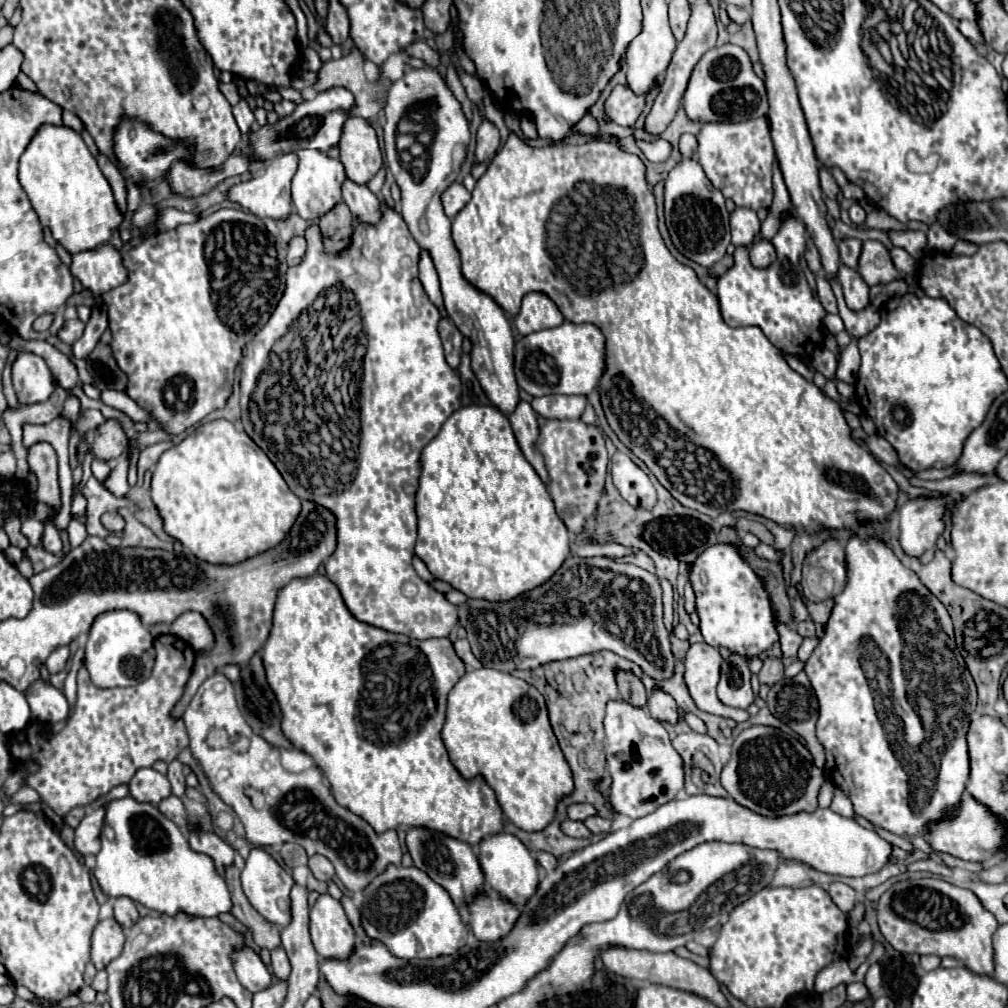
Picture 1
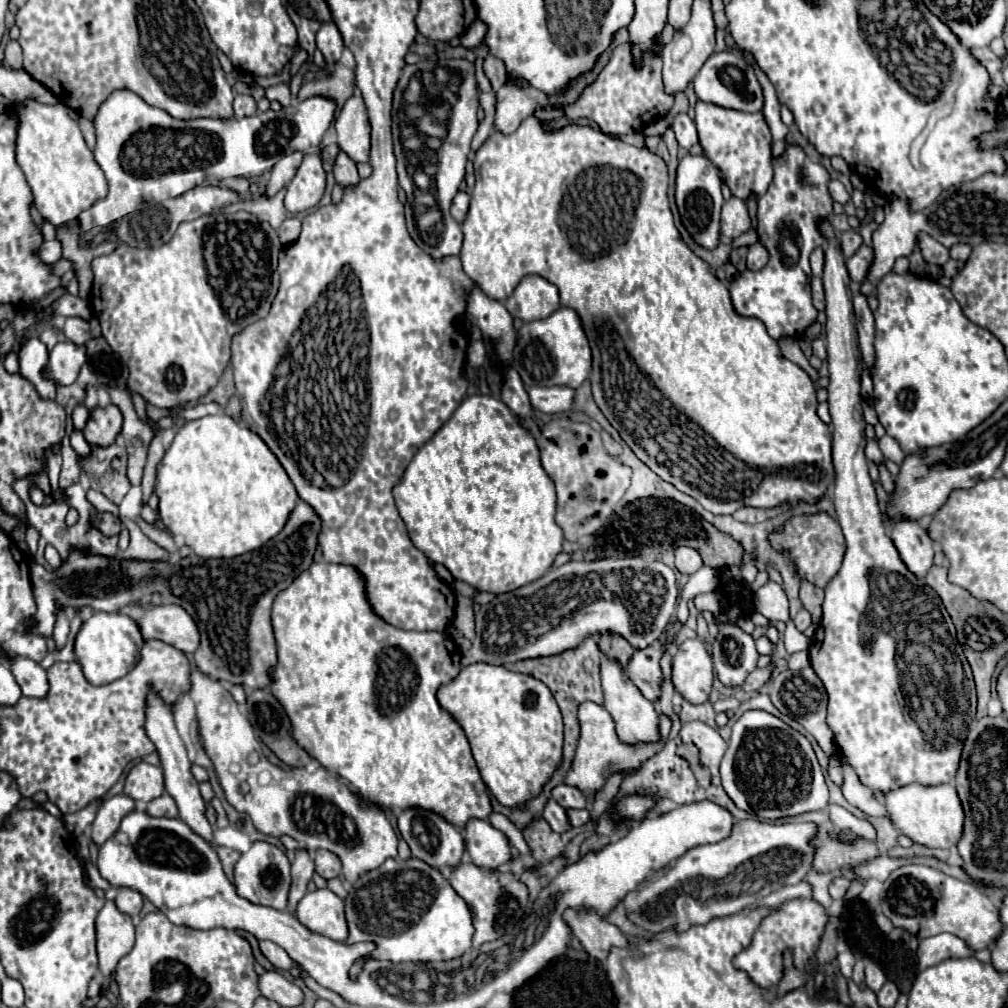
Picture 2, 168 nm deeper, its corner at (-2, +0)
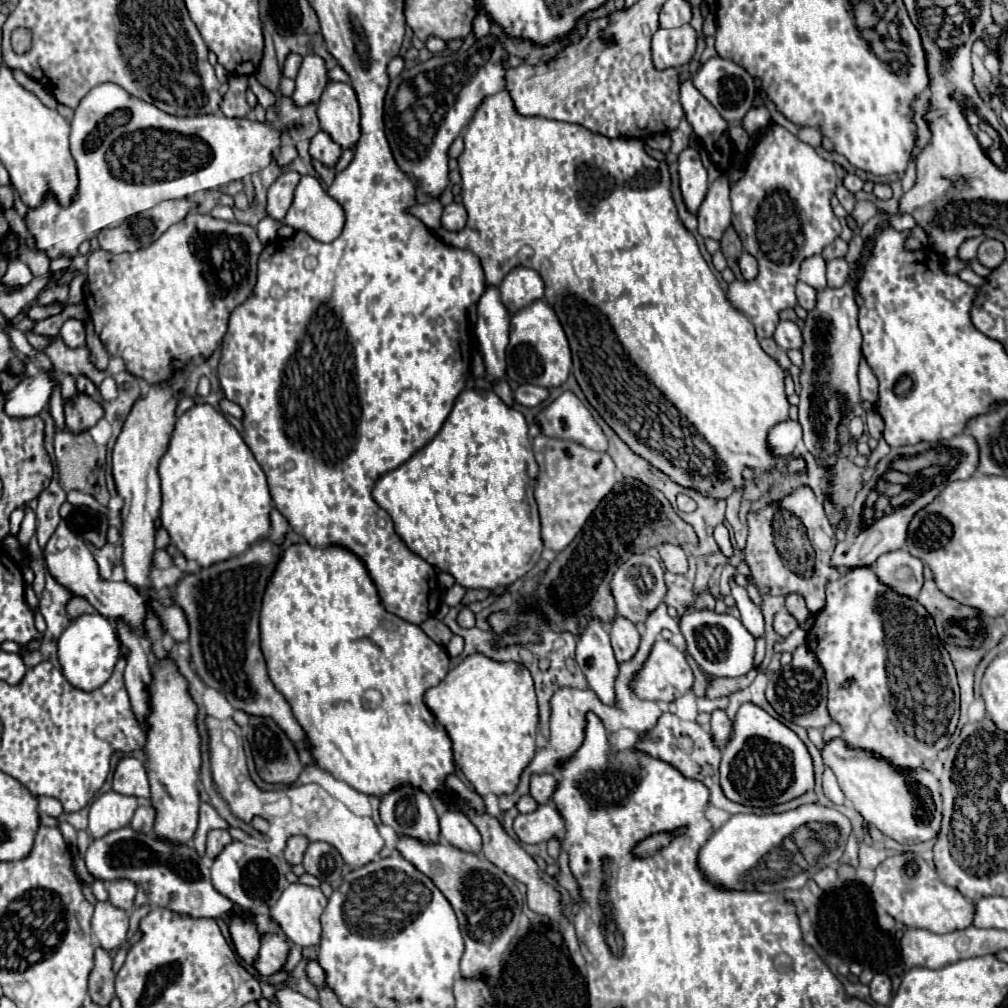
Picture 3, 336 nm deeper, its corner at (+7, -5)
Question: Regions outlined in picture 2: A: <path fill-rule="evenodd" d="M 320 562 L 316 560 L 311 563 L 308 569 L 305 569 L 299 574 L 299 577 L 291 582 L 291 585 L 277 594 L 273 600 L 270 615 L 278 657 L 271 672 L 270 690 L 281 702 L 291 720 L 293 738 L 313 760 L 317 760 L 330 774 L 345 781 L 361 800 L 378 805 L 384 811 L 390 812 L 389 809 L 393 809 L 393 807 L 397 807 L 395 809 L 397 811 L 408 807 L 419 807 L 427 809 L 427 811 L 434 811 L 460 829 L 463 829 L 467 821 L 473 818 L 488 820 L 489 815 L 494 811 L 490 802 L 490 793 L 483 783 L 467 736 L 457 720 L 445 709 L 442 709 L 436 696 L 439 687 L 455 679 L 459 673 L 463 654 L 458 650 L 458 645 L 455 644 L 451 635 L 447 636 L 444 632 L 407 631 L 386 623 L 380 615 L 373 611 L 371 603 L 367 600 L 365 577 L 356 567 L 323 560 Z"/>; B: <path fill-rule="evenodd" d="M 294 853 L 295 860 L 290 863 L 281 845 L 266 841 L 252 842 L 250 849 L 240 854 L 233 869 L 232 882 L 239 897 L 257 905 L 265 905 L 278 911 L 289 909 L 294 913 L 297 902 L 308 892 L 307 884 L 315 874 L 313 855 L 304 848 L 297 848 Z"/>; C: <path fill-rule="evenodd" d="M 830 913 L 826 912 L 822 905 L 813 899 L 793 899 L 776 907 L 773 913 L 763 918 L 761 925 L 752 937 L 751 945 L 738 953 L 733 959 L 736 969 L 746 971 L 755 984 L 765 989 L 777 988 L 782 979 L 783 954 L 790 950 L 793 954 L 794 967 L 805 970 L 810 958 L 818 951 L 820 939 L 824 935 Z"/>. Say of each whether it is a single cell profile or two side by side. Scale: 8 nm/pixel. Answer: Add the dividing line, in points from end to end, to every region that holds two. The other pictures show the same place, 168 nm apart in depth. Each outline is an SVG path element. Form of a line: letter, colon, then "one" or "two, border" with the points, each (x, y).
A: one
B: two, border (290, 863), (289, 874), (291, 882), (287, 896), (288, 908)
C: one

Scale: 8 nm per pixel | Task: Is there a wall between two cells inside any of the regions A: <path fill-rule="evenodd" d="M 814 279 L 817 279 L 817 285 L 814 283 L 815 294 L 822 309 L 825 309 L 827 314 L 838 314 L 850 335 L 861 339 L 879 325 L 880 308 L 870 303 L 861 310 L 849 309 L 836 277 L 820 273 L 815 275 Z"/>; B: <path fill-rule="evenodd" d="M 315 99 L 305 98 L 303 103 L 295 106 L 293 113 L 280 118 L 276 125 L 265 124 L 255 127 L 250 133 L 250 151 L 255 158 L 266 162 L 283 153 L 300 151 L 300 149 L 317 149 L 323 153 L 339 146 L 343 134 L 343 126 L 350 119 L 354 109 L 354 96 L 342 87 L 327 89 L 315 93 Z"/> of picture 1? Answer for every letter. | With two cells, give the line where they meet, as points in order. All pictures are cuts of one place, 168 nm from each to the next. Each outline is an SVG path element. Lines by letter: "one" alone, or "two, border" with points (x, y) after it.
A: two, border (825, 274), (826, 281), (830, 285), (835, 297), (838, 313)
B: one

